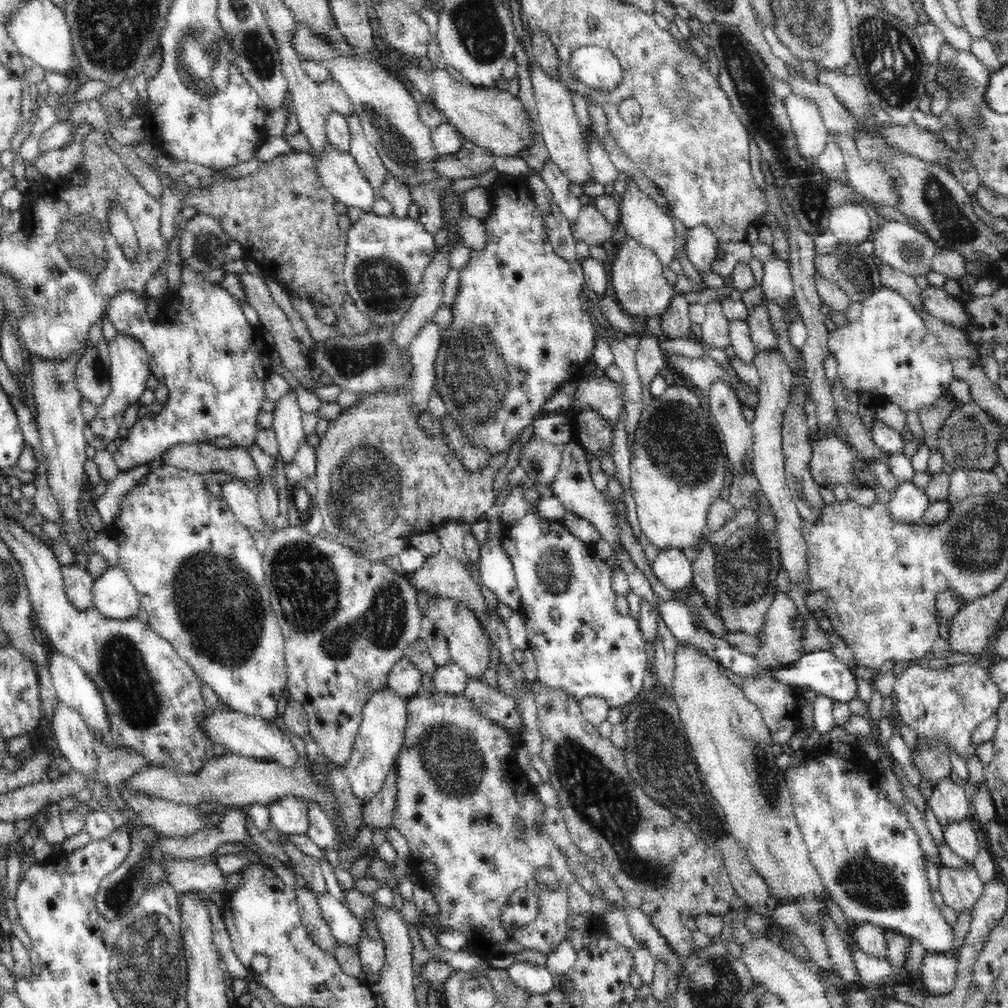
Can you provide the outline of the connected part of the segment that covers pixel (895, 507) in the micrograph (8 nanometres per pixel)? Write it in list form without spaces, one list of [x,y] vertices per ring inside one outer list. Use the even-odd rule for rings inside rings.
[[[910,481],[900,484],[891,493],[886,507],[894,519],[907,523],[920,520],[930,504],[930,497],[928,497],[926,490]]]

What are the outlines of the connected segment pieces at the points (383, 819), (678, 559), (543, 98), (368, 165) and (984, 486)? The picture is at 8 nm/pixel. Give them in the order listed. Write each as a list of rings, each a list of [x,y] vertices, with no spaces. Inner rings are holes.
[[[395,765],[390,768],[390,772],[386,775],[381,788],[375,797],[367,800],[363,806],[363,824],[370,830],[382,830],[386,834],[386,830],[390,828],[393,822],[392,813],[396,804],[396,771]]]
[[[683,549],[659,550],[651,569],[656,578],[673,591],[684,588],[693,580],[692,563],[686,559]]]
[[[530,58],[528,65],[538,116],[542,125],[542,138],[550,153],[550,160],[558,166],[570,182],[576,185],[594,181],[587,144],[582,136],[582,126],[574,113],[572,94],[568,92],[568,88],[560,82],[560,79],[548,76],[533,58]]]
[[[347,114],[348,128],[350,128],[351,144],[350,155],[356,160],[358,167],[362,170],[363,176],[372,184],[377,200],[382,196],[382,186],[384,186],[384,178],[388,176],[388,170],[374,146],[370,145],[364,137],[364,130],[360,125],[358,115]]]
[[[957,468],[950,474],[950,486],[948,486],[945,502],[948,501],[947,506],[952,510],[957,502],[964,500],[967,496],[996,494],[1002,490],[1004,490],[1002,482],[992,470]]]

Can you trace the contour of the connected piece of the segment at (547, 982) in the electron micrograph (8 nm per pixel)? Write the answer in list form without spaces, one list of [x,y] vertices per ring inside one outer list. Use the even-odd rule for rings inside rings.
[[[516,961],[507,971],[512,981],[528,993],[542,994],[557,987],[557,977],[546,966],[538,966],[530,961]]]

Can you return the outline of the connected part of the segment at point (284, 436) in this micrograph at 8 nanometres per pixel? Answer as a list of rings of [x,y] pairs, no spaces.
[[[294,389],[278,398],[274,410],[273,429],[279,442],[279,454],[285,465],[294,463],[294,455],[306,431],[303,429],[303,413],[298,405],[298,396]]]

